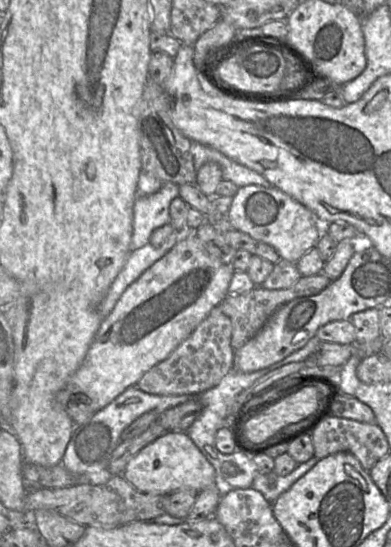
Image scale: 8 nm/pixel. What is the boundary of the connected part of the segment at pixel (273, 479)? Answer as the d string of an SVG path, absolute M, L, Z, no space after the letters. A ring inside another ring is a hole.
M312 457L307 462L298 464L297 467L286 476L279 476L273 471L269 473L257 472L251 487L259 491L270 504L273 504L282 493L290 489L291 486L318 461L319 459L316 457Z

